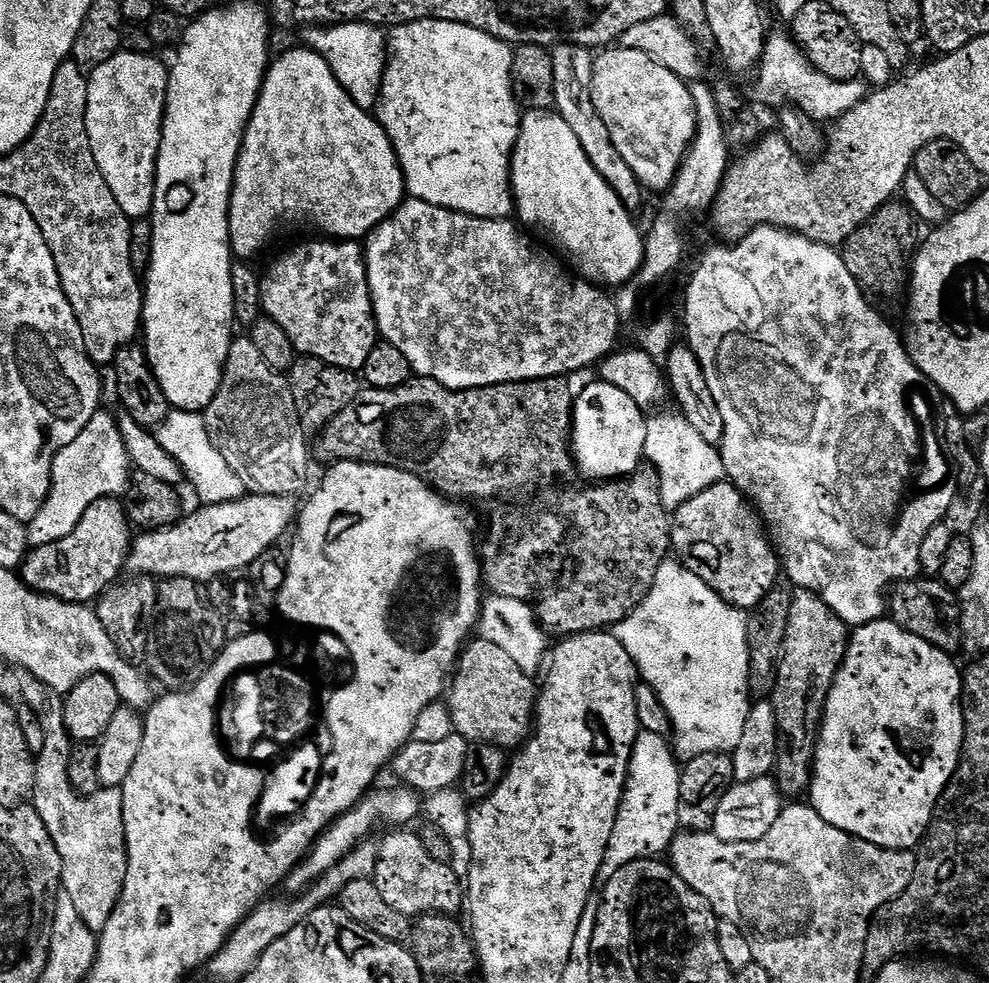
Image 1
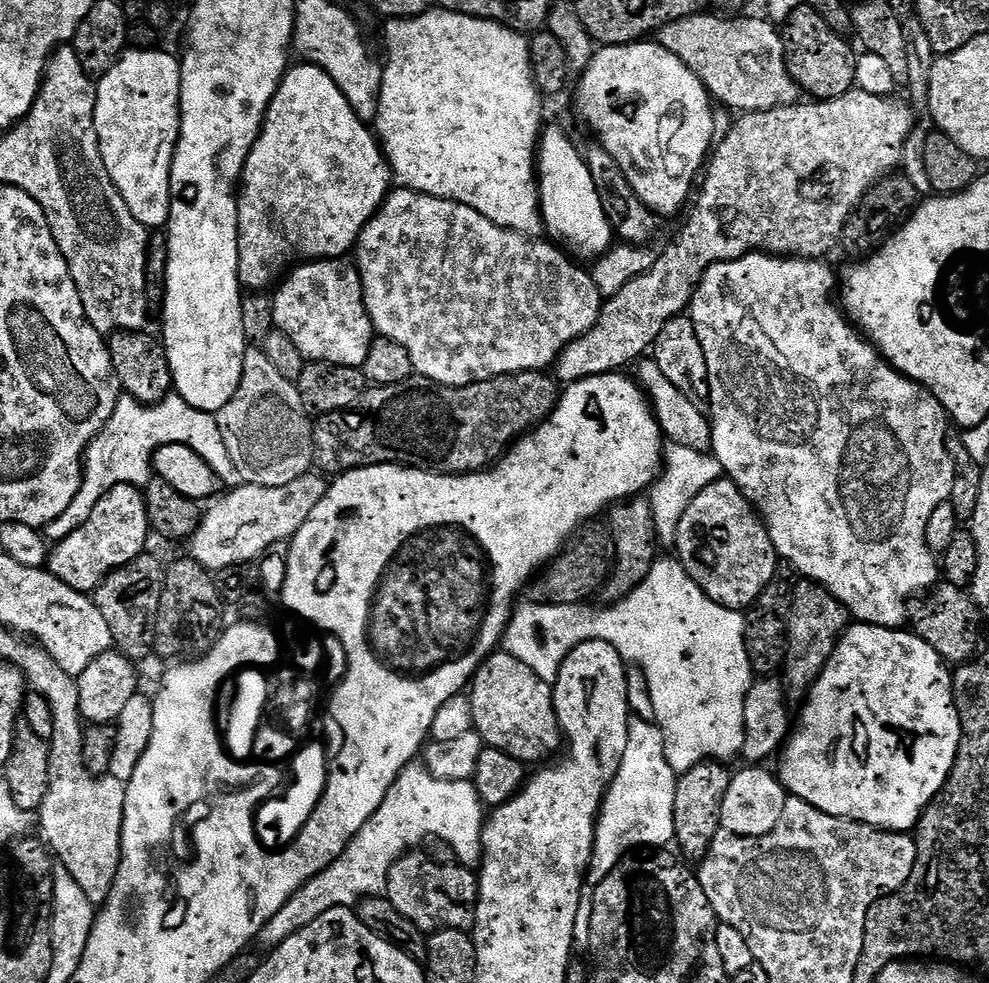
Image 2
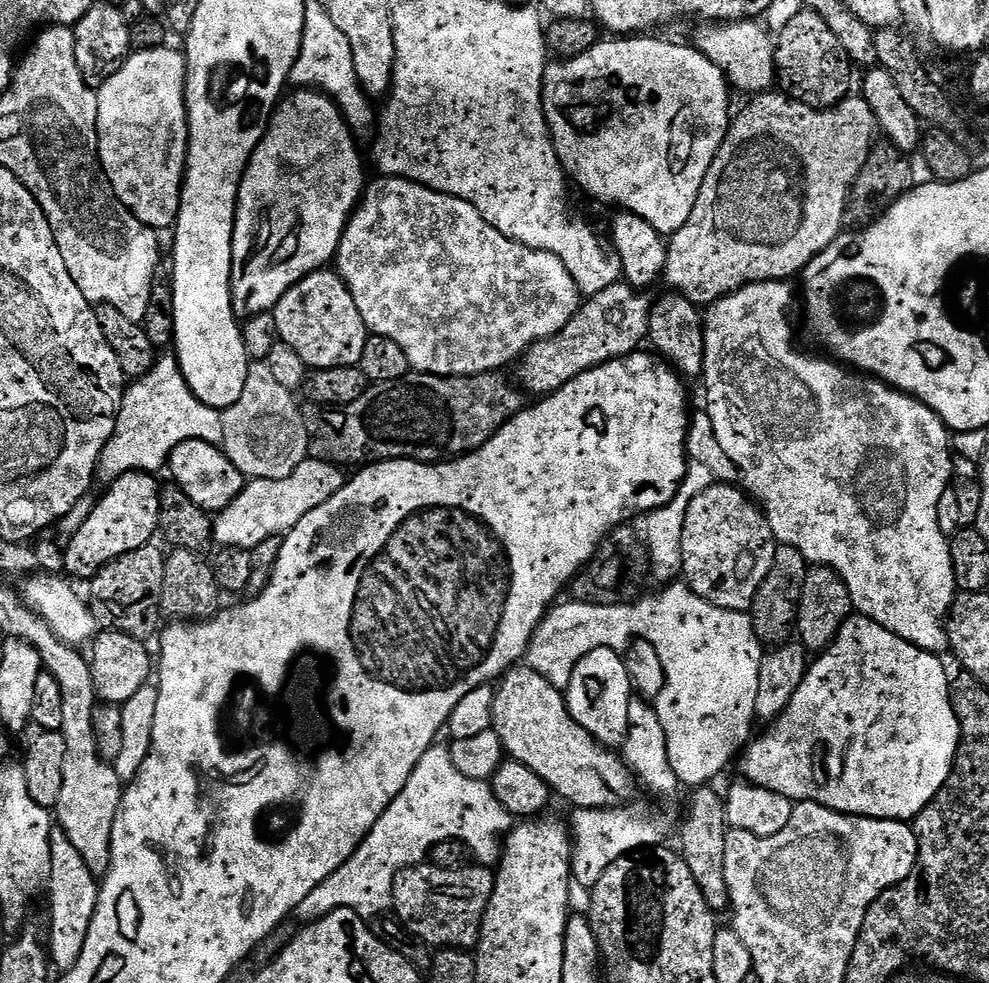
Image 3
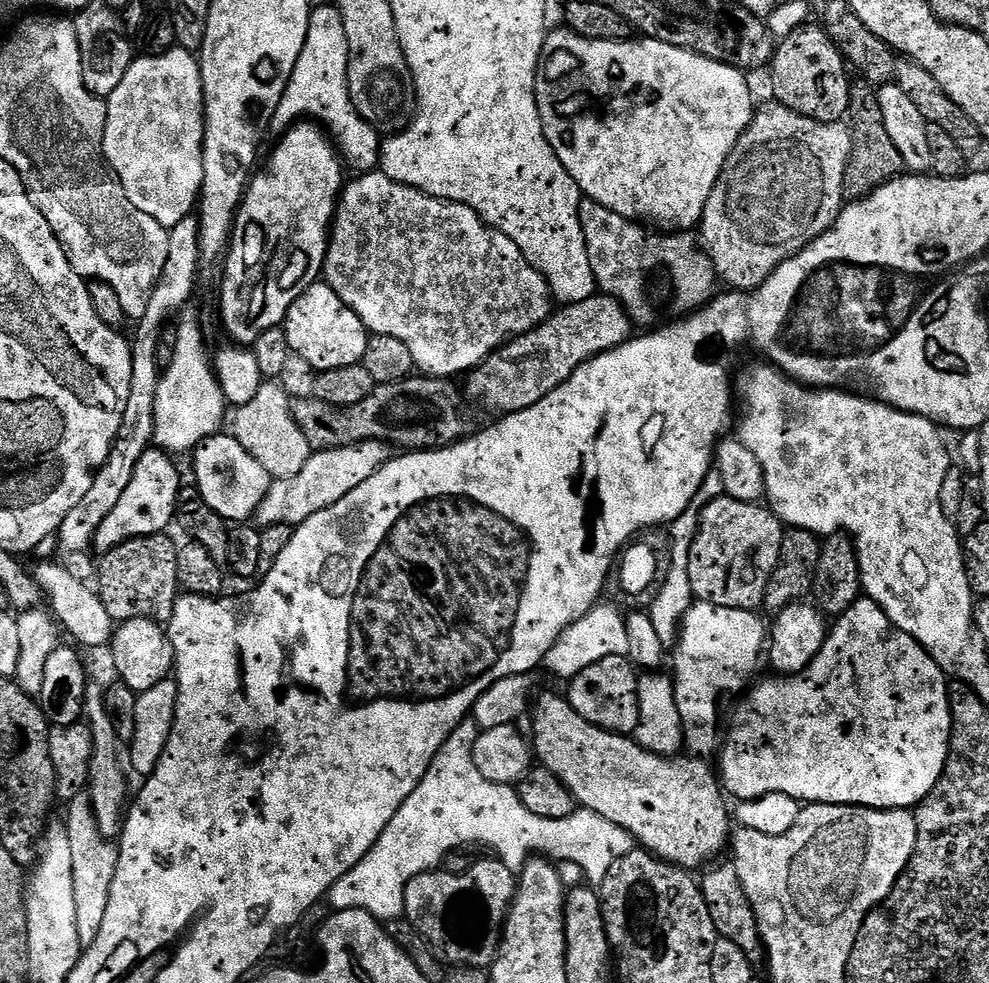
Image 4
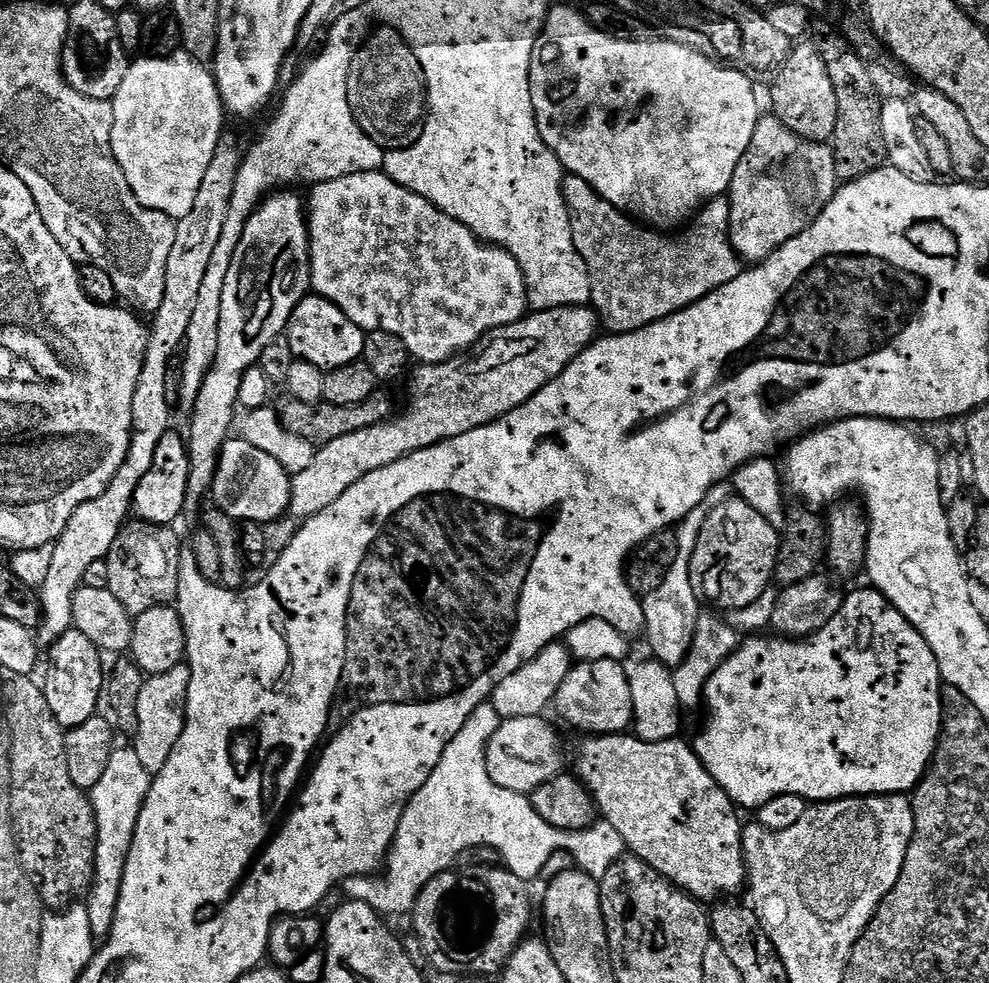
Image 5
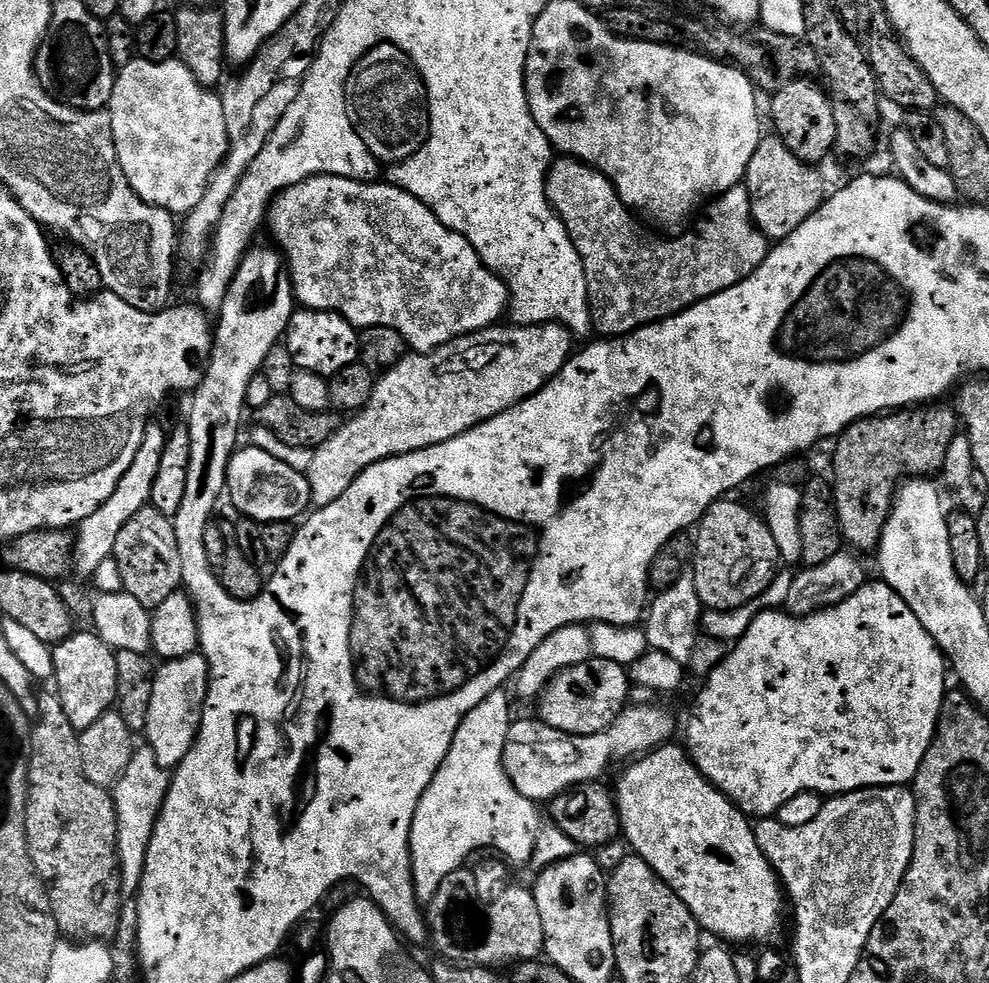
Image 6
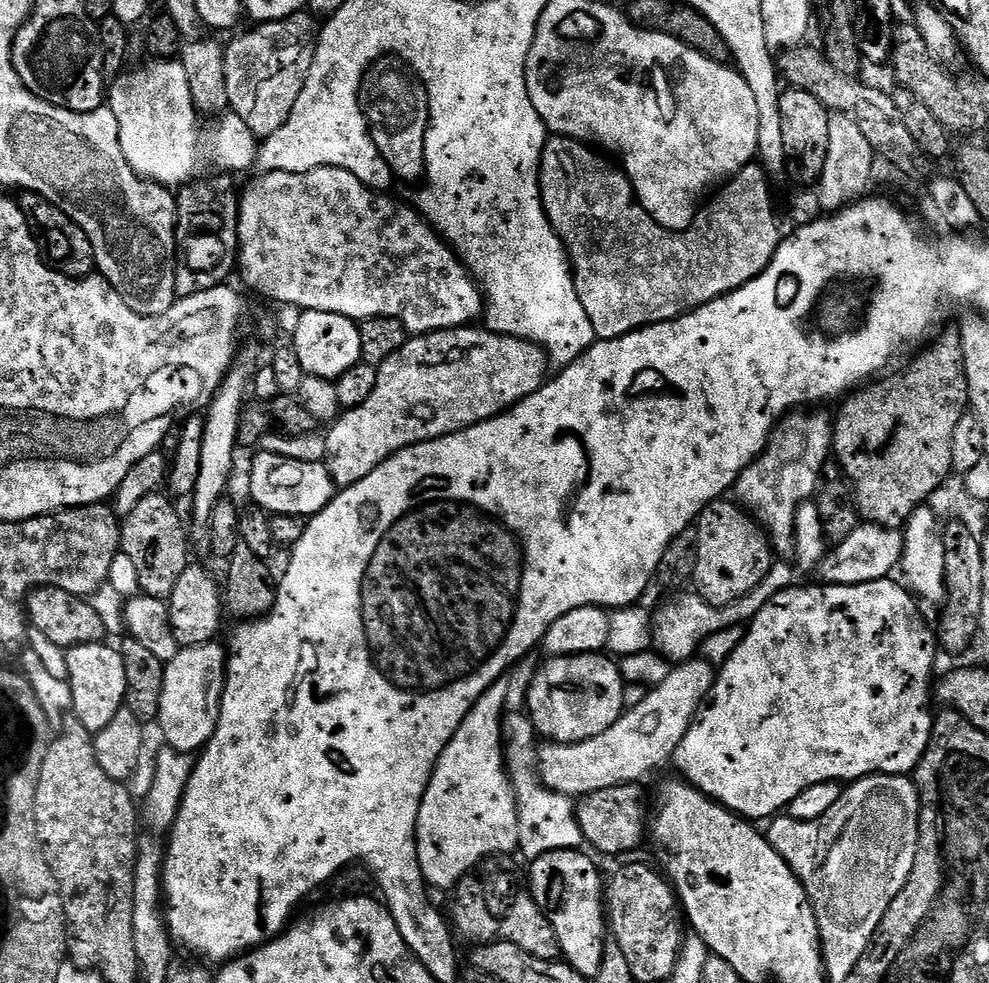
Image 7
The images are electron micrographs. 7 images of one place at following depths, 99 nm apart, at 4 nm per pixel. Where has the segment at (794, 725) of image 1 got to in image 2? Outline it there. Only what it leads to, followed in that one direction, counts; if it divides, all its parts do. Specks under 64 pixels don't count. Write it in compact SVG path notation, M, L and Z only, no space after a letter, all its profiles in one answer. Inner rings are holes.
M807 578L801 579L792 590L792 609L790 610L790 622L788 623L788 650L784 657L782 679L787 691L806 694L814 686L814 682L822 674L826 662L834 654L840 637L843 636L845 628L850 623L850 613L834 594L830 594L821 584Z

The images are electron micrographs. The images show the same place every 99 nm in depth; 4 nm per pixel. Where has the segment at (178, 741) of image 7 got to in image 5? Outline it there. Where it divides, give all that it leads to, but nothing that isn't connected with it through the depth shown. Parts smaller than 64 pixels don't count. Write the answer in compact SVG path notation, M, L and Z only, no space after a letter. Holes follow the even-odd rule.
M187 663L174 666L174 670L166 670L166 674L149 676L142 686L142 694L138 694L138 730L134 737L134 747L142 766L150 773L158 773L166 766L166 758L170 758L170 750L178 746L178 738L184 733L184 711L190 690L190 669Z

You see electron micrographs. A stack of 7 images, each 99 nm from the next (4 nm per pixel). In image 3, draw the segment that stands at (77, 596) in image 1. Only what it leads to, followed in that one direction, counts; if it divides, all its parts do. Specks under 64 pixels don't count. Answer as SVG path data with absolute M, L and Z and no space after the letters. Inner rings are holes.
M127 472L107 485L108 493L93 503L86 522L82 522L73 536L67 537L64 568L69 577L91 581L110 561L153 543L160 527L161 485L156 484L156 479L155 475L146 472Z

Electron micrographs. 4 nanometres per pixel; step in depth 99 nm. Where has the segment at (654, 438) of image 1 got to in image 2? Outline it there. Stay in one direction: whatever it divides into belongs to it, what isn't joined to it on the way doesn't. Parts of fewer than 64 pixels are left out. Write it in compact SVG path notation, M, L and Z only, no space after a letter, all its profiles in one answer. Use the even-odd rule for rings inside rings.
M669 443L665 447L664 467L648 491L651 513L654 514L654 526L657 543L661 546L673 547L677 538L678 524L686 507L701 493L706 486L723 477L723 468L711 453L696 448Z

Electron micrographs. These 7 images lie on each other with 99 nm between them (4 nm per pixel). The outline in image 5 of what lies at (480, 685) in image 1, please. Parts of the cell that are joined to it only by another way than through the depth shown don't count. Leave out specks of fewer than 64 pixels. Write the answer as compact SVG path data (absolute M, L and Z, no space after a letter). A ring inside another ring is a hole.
M588 734L583 737L580 744L580 753L576 756L575 775L581 784L587 788L588 793L596 801L599 815L607 824L614 826L618 834L622 834L627 851L636 856L639 860L645 860L658 874L662 874L667 880L671 880L677 888L693 896L701 902L716 902L721 899L723 892L736 892L746 884L746 865L744 863L744 834L742 823L736 817L737 809L726 793L718 786L718 782L706 770L706 766L696 754L695 747L688 744L684 738L673 738L670 740L642 740L636 734Z

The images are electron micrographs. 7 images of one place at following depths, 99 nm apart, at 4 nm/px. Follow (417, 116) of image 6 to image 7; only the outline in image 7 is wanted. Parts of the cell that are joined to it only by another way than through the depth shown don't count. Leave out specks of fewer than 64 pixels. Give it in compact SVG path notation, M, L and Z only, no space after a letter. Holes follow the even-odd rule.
M399 58L376 60L364 73L364 81L360 84L360 109L368 120L368 132L372 136L374 146L378 146L378 154L386 158L386 166L390 166L393 177L400 180L425 179L424 163L428 153L428 126L430 123L430 102L428 91L419 76Z

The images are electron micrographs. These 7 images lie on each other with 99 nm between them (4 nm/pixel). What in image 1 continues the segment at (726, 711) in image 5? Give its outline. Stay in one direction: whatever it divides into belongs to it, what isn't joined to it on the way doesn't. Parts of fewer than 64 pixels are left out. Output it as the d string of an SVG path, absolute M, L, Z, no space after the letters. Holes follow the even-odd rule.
M881 618L861 624L851 633L848 652L840 663L838 674L832 683L828 701L824 707L824 718L820 726L820 735L816 742L816 758L812 765L812 787L810 789L811 807L818 815L826 818L830 826L838 826L851 836L862 838L874 846L882 846L890 850L912 850L919 845L928 832L928 824L932 821L932 812L936 803L950 782L954 770L960 764L960 751L964 745L964 709L962 707L962 672L952 661L953 657L938 646L918 638L918 634L910 634L902 630L890 618Z

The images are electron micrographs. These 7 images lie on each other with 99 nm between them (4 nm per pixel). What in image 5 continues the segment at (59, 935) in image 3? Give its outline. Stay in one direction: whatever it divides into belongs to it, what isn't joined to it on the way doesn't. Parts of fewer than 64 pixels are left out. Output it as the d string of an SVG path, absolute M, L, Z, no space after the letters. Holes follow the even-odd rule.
M117 747L106 766L102 778L90 790L92 809L96 815L96 873L92 875L92 887L86 896L86 907L93 937L107 937L114 926L114 914L122 890L123 862L130 854L130 842L134 842L134 830L138 826L138 814L148 797L153 773L142 766L135 747ZM117 860L117 864L108 864Z

